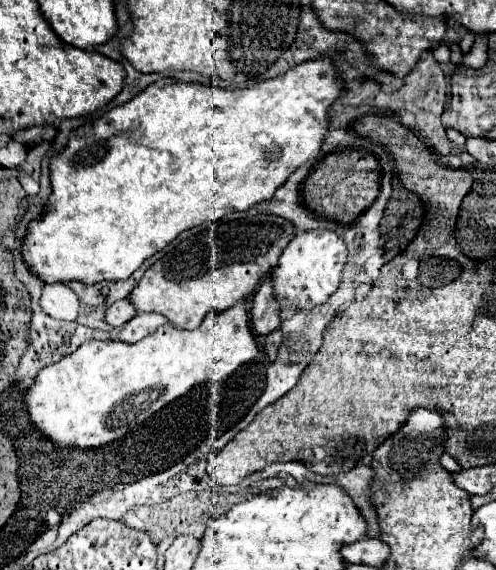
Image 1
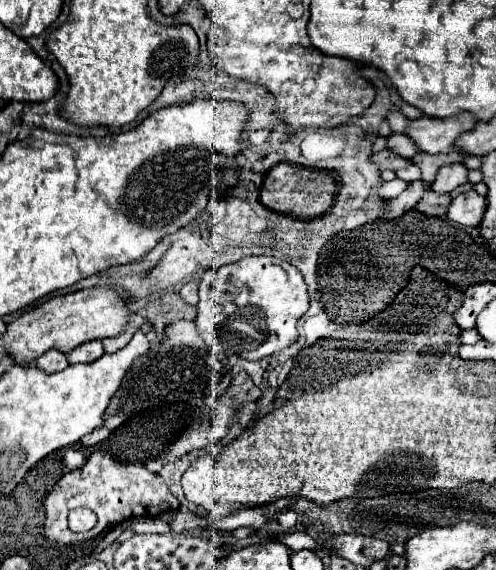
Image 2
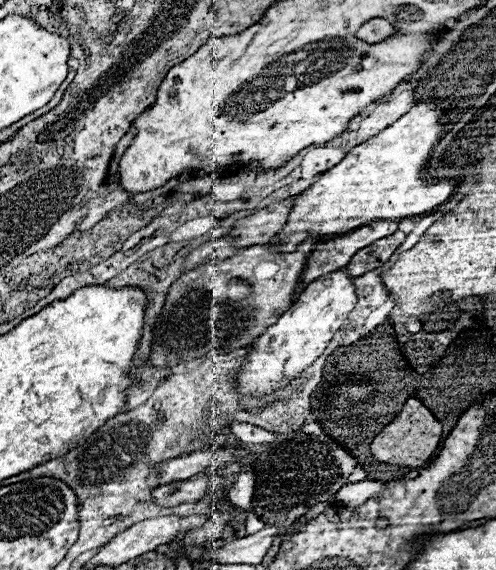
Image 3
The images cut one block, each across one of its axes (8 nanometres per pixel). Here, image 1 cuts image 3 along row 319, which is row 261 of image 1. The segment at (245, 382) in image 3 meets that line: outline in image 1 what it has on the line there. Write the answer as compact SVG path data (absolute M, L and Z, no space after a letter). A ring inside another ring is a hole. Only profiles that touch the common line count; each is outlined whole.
M308 230L298 232L296 238L284 248L278 266L272 272L274 294L282 308L298 302L298 308L314 308L326 302L340 284L340 276L348 258L348 246L334 230Z

